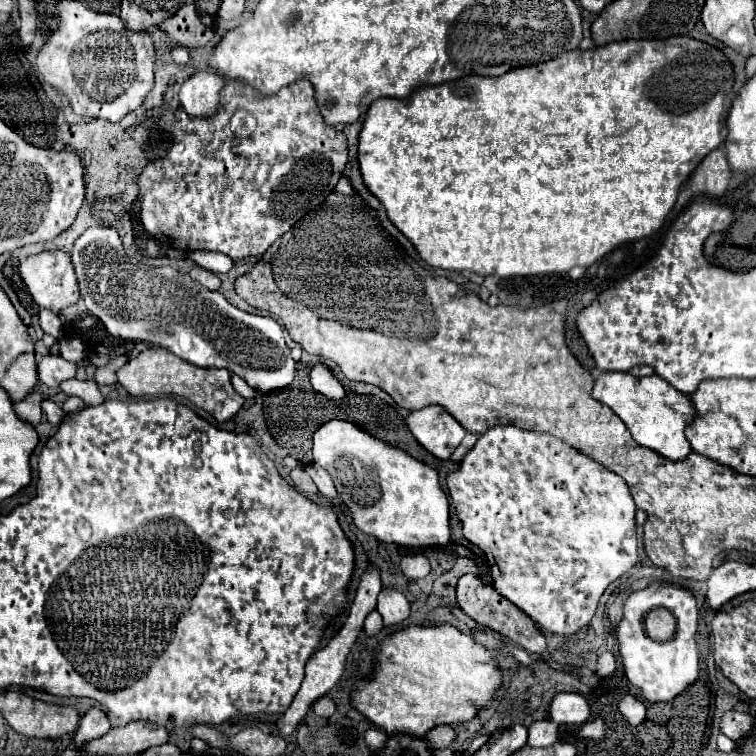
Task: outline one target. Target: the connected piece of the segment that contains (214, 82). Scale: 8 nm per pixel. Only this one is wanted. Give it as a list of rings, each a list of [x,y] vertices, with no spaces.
[[[198,71],[180,89],[180,105],[190,117],[212,117],[220,105],[224,77],[216,71]]]

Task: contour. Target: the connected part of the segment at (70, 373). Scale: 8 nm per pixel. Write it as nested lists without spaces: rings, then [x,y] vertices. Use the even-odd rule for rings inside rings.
[[[46,355],[38,363],[40,381],[48,387],[58,387],[62,381],[76,377],[76,369],[76,363],[70,363],[60,355]]]

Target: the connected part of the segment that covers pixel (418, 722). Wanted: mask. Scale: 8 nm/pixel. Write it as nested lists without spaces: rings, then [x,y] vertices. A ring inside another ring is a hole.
[[[408,625],[386,637],[376,651],[376,663],[370,679],[358,679],[350,693],[352,707],[368,717],[378,727],[384,727],[388,735],[408,733],[424,737],[438,725],[470,721],[480,709],[492,705],[496,691],[502,685],[502,673],[488,649],[476,643],[472,637],[460,633],[454,625]]]

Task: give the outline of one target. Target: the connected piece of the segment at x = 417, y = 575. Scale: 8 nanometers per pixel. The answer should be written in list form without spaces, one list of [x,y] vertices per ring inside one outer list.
[[[416,553],[416,555],[406,555],[400,563],[402,567],[402,573],[408,577],[408,579],[422,579],[430,573],[430,563],[424,555]]]

